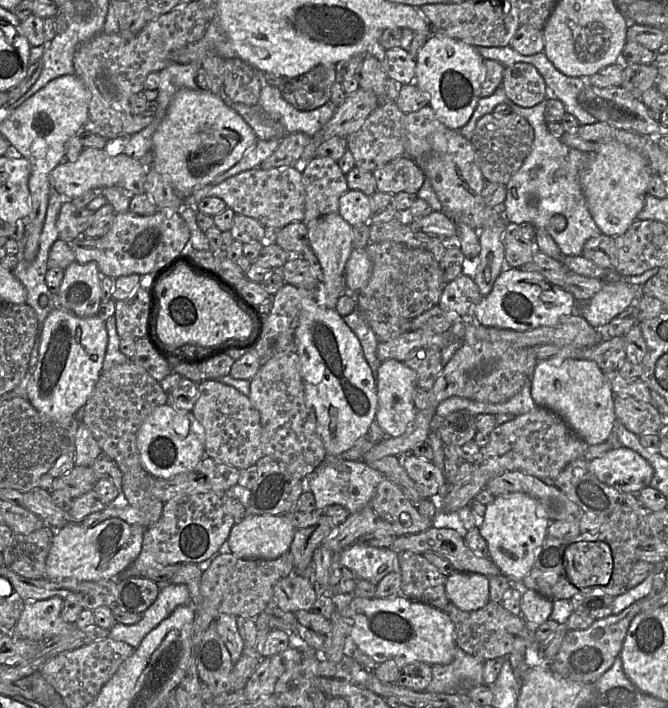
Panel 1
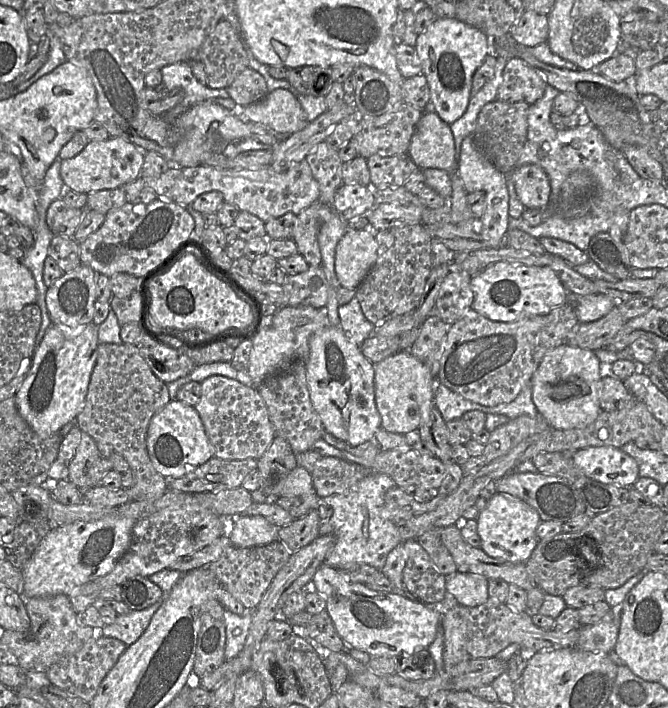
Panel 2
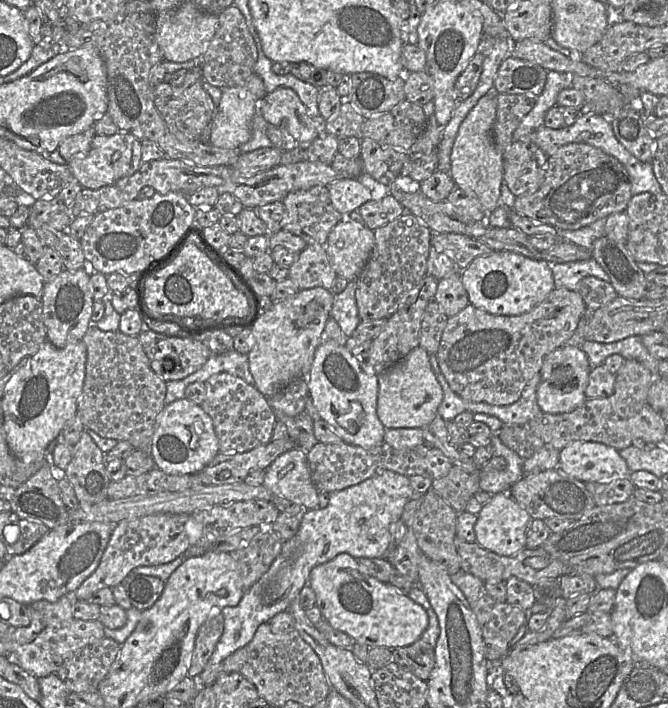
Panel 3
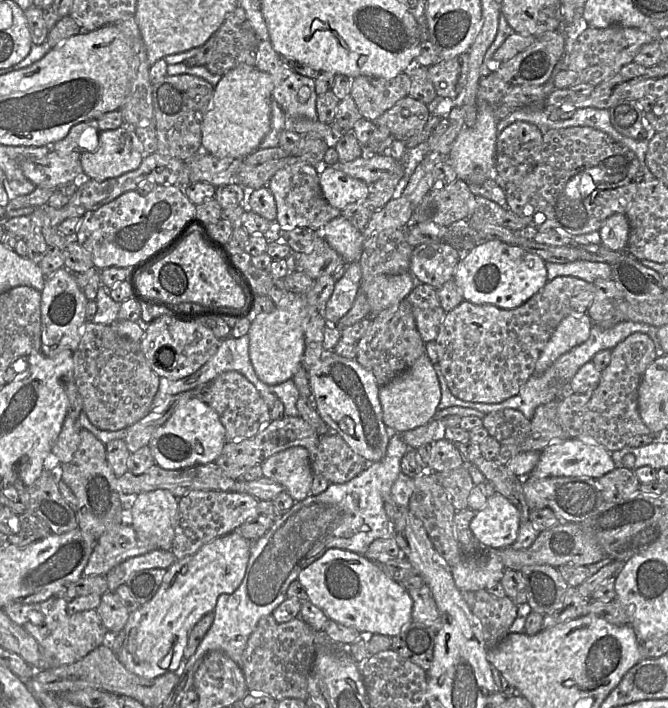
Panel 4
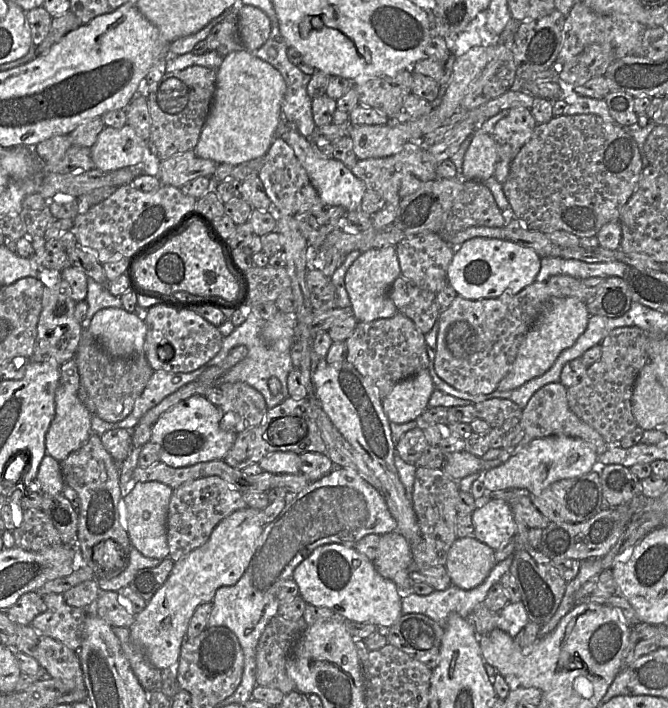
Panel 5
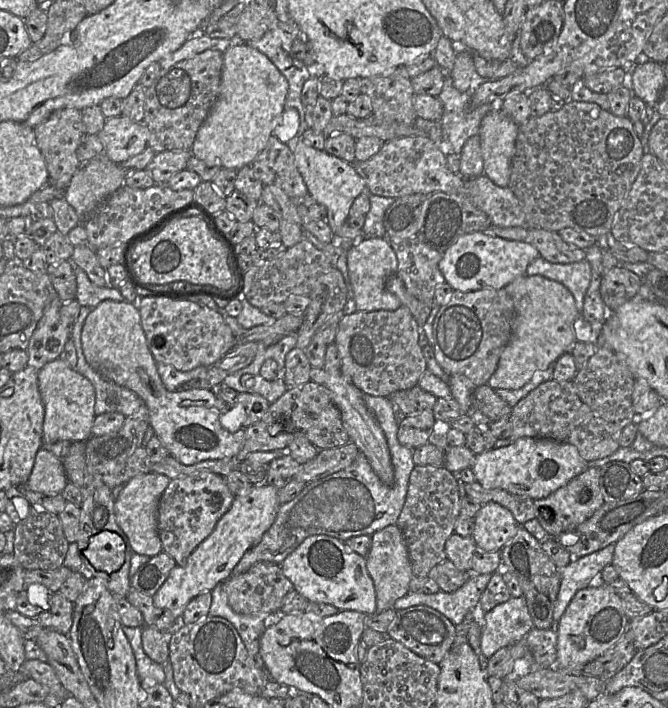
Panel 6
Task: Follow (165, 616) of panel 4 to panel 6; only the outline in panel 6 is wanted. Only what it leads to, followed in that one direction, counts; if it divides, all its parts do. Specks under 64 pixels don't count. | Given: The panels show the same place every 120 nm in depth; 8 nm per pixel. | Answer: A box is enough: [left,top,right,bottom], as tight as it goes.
[153,483,280,619]

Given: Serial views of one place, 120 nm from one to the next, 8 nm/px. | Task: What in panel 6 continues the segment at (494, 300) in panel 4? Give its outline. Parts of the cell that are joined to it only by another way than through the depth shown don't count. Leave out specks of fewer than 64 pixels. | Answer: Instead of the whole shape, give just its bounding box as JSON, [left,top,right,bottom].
[439,231,538,290]

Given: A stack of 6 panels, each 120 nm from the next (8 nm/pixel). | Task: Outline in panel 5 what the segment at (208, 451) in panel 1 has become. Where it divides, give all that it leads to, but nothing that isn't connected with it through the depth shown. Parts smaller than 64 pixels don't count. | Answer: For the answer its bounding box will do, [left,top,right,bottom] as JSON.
[219,382,268,433]

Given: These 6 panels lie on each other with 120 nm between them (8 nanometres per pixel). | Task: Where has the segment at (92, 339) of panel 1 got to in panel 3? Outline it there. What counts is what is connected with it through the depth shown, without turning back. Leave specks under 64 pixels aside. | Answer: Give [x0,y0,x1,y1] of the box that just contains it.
[1,340,87,463]

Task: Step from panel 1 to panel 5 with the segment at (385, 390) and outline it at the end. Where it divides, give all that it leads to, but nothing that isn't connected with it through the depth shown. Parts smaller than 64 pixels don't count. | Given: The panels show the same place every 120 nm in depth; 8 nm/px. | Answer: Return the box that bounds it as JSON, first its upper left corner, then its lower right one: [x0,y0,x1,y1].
[382,368,434,424]

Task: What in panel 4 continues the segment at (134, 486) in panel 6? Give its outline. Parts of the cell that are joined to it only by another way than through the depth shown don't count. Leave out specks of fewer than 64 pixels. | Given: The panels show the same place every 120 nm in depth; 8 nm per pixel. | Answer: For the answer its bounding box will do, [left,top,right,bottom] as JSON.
[126,489,178,550]

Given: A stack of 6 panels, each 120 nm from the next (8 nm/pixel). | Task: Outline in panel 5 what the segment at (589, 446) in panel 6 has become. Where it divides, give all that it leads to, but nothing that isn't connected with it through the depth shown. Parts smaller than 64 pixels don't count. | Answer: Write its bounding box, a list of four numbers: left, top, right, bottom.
[502,382,611,455]

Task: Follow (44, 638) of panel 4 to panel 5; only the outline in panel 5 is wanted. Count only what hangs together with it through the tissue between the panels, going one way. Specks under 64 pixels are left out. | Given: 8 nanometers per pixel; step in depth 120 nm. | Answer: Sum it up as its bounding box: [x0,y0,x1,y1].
[30,594,87,651]

